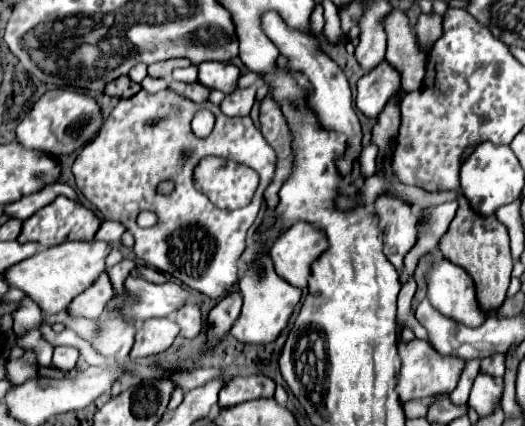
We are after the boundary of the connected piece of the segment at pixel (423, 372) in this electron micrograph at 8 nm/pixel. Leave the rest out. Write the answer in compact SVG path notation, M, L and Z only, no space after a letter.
M398 338L398 354L402 360L402 366L400 366L400 380L398 380L396 390L402 402L408 402L412 398L432 396L432 394L446 394L446 392L450 394L456 388L460 374L464 370L464 364L466 364L466 360L462 358L440 356L428 342L418 342L418 340L404 344Z

